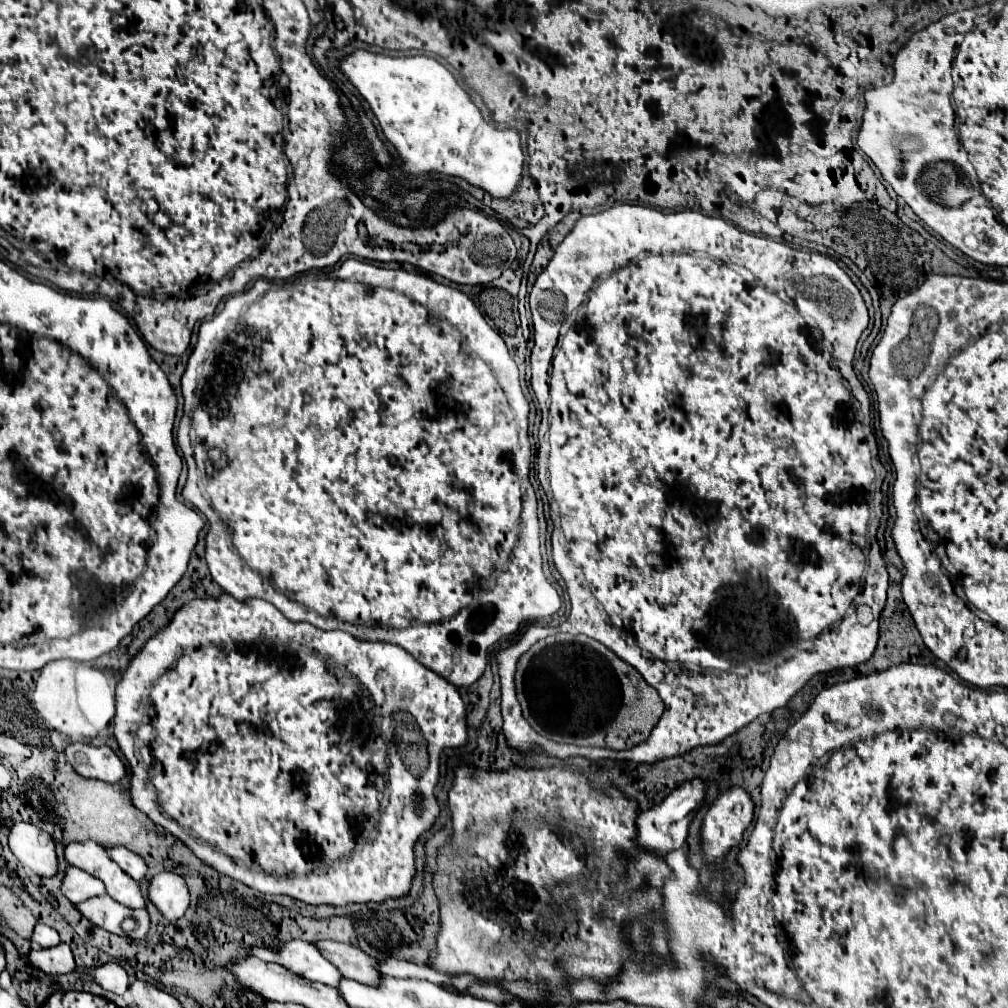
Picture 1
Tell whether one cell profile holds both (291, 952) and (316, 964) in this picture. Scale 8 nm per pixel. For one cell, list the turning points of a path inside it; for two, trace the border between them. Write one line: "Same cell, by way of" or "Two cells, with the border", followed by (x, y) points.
Same cell, by way of (309, 965)

